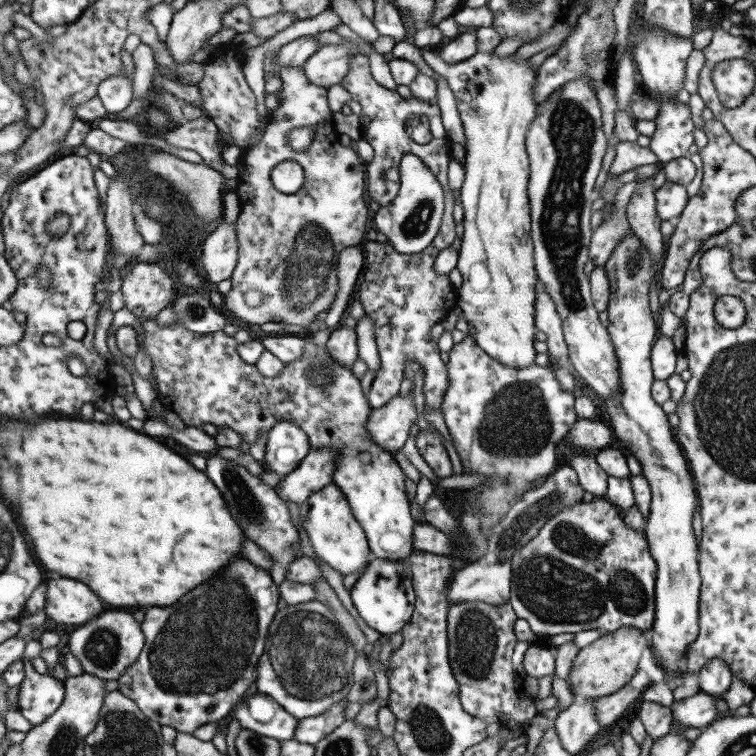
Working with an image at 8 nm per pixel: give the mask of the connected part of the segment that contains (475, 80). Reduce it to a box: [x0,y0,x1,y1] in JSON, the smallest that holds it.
[418,48,538,370]

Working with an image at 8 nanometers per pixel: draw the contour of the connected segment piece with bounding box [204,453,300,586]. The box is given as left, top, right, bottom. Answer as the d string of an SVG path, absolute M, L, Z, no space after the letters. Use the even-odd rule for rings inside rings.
M213 453L204 457L207 466L205 476L219 488L229 506L232 520L238 523L244 536L271 557L269 572L272 581L278 586L284 580L285 567L293 561L294 554L300 552L297 530L291 523L284 501L278 498L274 488L262 484L259 477L251 475L243 466Z

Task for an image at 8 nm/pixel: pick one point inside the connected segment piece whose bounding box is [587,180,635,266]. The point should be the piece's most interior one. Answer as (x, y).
(606, 236)

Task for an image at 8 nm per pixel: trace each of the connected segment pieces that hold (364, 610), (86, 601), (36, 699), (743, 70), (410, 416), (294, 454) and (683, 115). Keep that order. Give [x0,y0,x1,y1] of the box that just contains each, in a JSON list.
[[349,559,415,635],[44,578,104,625],[17,659,63,726],[711,59,755,109],[365,392,416,453],[262,421,309,479],[648,98,693,162]]

